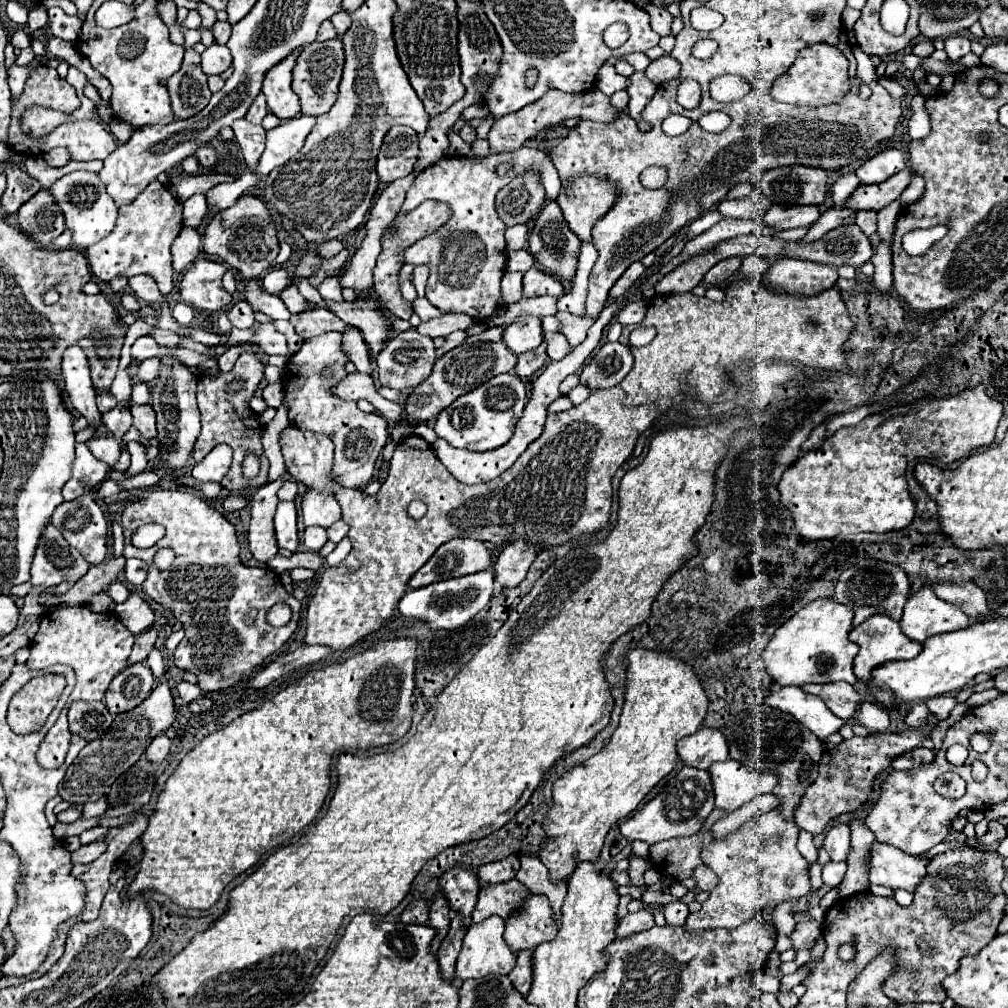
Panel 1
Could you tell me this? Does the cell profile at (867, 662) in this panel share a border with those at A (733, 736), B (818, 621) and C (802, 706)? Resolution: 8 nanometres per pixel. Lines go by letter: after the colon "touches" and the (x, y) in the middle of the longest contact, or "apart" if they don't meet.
A: apart
B: touches (855, 655)
C: apart

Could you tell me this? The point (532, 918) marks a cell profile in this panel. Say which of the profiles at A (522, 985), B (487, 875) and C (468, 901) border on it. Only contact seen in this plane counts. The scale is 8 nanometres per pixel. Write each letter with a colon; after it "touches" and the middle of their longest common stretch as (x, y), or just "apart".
A: touches (523, 950)
B: apart
C: apart

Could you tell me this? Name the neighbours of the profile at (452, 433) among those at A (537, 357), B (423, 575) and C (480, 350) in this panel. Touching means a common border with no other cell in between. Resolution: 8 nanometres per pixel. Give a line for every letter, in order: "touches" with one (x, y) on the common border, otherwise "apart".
A: touches (516, 376)
B: apart
C: touches (469, 391)

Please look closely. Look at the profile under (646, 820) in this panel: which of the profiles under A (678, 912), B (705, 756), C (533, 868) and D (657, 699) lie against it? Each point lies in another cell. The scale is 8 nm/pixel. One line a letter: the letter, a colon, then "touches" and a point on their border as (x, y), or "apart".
A: apart
B: touches (695, 767)
C: apart
D: touches (630, 814)

